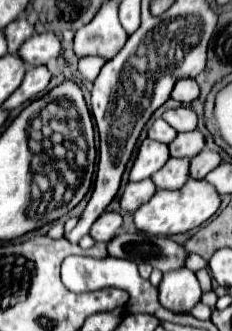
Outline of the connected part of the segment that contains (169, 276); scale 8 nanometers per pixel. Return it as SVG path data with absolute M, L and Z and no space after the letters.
M187 267L163 273L159 283L159 301L173 313L187 313L197 301L201 301L201 287L195 273Z

